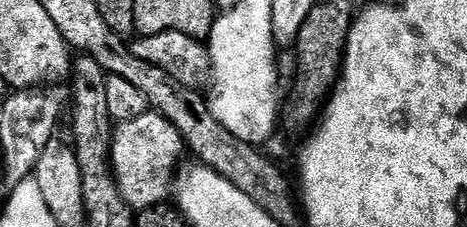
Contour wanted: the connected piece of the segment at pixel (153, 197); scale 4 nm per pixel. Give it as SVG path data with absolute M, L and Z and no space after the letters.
M146 112L130 122L120 123L114 129L112 142L112 169L122 198L134 211L160 206L169 194L173 173L181 153L187 150L186 142L164 115Z

